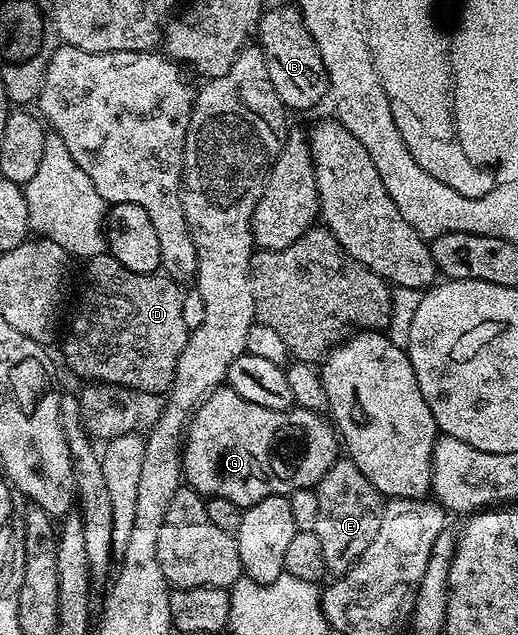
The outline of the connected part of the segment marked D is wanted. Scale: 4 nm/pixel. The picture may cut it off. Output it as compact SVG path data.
M108 253L97 255L94 259L88 260L84 264L85 267L85 288L81 291L81 304L77 307L77 312L73 315L73 320L69 323L69 332L65 335L65 363L78 375L82 381L92 381L94 383L115 383L119 386L130 387L133 390L154 391L158 393L168 392L173 385L175 377L175 365L178 363L179 357L182 355L183 349L186 347L186 341L189 339L189 331L183 320L182 297L184 290L182 286L162 272L153 272L151 274L131 273L131 269L127 269L123 265L119 265L119 261L115 261L115 257Z

